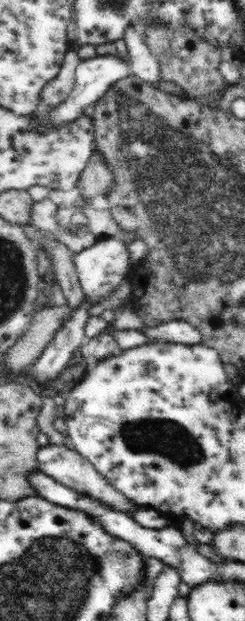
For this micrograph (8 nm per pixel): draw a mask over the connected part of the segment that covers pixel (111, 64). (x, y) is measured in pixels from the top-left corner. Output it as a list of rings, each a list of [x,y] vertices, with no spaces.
[[[96,56],[82,61],[75,70],[75,86],[68,98],[55,109],[40,111],[37,122],[43,122],[43,126],[64,126],[64,124],[76,120],[78,116],[83,114],[85,108],[91,104],[96,105],[99,99],[105,96],[108,88],[132,74],[130,65],[114,56]]]

